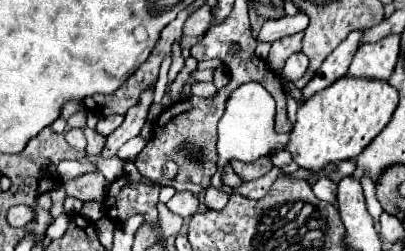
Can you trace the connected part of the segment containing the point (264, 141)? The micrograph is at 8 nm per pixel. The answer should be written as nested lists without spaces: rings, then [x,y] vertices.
[[[249,82],[239,86],[231,98],[227,100],[225,114],[217,126],[217,173],[211,179],[211,185],[219,190],[223,187],[221,182],[222,169],[231,160],[241,162],[255,162],[261,156],[269,156],[277,150],[283,150],[287,142],[287,134],[277,134],[273,128],[275,118],[275,100],[273,96],[259,84]]]

